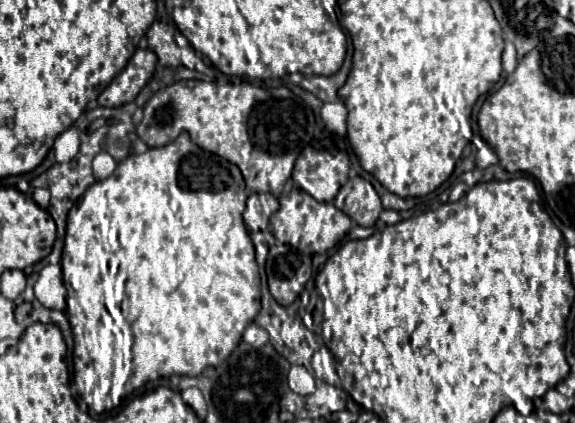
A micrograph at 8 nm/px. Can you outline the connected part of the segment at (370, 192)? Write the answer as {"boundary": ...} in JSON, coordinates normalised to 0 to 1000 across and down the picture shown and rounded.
{"boundary":[[[626,416],[609,423],[593,442],[581,485],[626,534],[650,534],[664,501],[661,463],[650,440]]]}

